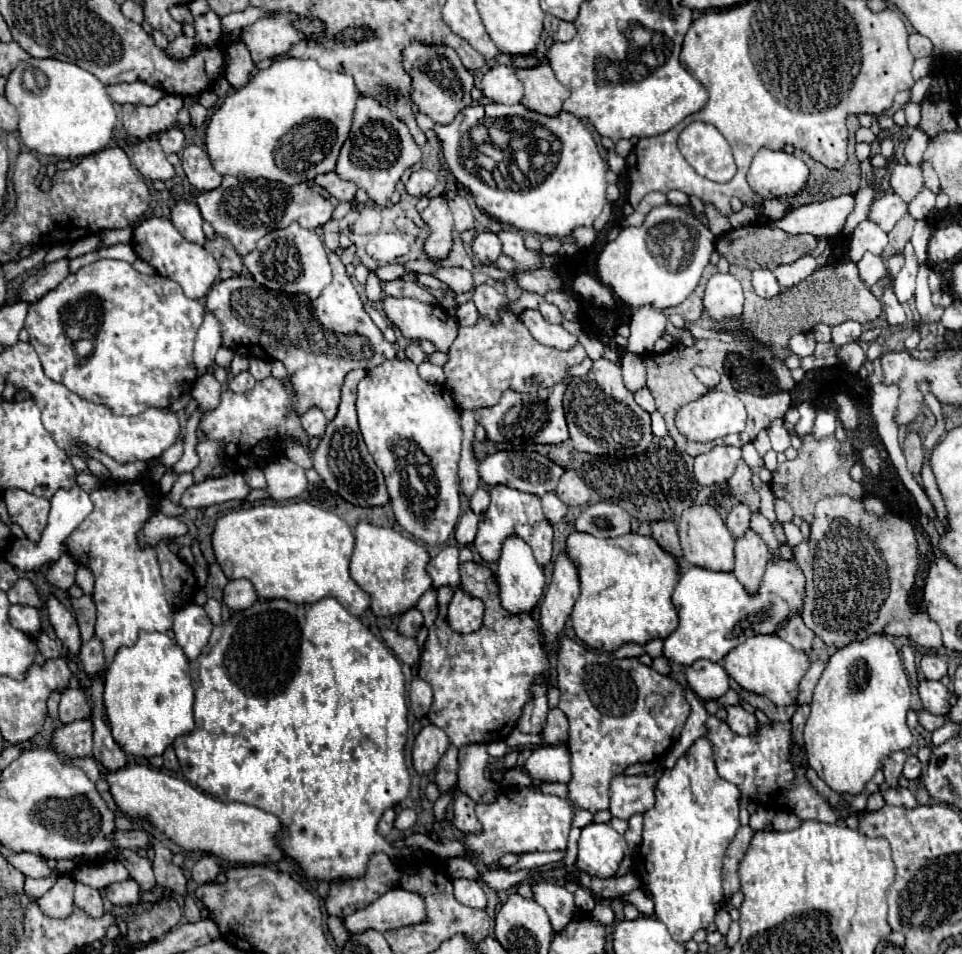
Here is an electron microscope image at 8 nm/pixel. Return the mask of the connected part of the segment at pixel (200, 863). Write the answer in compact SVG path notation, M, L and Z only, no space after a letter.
M203 856L201 860L197 860L191 868L191 876L197 884L207 884L213 882L215 876L219 874L219 864L215 862L213 856Z

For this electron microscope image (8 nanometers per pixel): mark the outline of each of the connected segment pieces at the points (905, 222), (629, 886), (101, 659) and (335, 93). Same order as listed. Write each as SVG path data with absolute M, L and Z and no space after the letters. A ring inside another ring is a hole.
M905 214L905 216L897 222L897 226L889 232L889 244L887 244L887 248L883 250L881 256L883 256L883 258L889 258L889 256L901 252L901 250L905 248L905 244L909 242L909 238L911 238L913 226L915 226L915 218L913 218L911 214Z
M573 872L573 876L577 876L581 880L583 886L591 888L593 894L597 894L599 898L603 900L609 900L609 902L615 902L615 900L621 900L621 896L637 890L641 884L639 884L639 878L633 876L633 874L625 874L623 878L607 878L607 880L601 880L601 878L595 878L595 876L589 876L589 874L583 874L583 872Z
M93 636L89 642L81 646L81 662L87 674L99 674L105 668L105 656L103 656L103 642Z
M301 58L277 60L269 68L255 74L245 88L229 94L225 102L213 112L207 124L207 138L205 138L211 164L221 176L229 174L245 180L269 178L269 180L279 180L283 184L299 184L315 178L317 174L333 172L339 150L351 130L355 100L357 100L357 88L351 76L325 70L315 60L301 60ZM285 134L289 134L289 140L281 140Z

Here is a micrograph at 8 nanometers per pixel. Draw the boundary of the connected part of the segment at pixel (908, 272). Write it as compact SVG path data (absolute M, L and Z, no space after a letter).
M907 244L905 248L905 266L895 276L895 294L901 304L909 302L915 296L915 276L917 276L917 262L913 256L913 246Z

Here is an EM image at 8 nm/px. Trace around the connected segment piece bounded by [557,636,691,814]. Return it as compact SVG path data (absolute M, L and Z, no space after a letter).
M561 636L559 640L557 688L561 692L559 710L563 710L569 720L567 748L571 754L573 772L569 782L569 798L575 808L589 810L591 814L609 808L609 780L637 762L659 762L659 758L663 758L665 752L679 740L685 720L691 714L685 690L677 680L655 672L637 658L615 658L609 652L591 652L567 636Z

